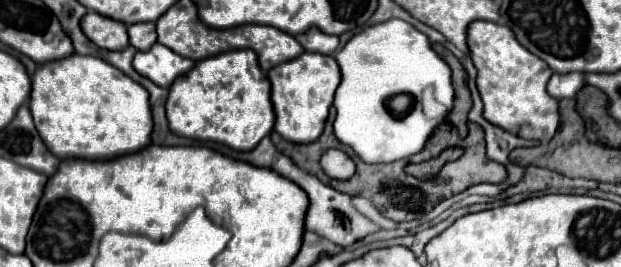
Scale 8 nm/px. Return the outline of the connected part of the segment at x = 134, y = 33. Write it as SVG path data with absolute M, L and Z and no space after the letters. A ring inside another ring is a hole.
M135 23L127 27L129 41L135 49L147 51L157 43L157 33L155 33L155 23Z

